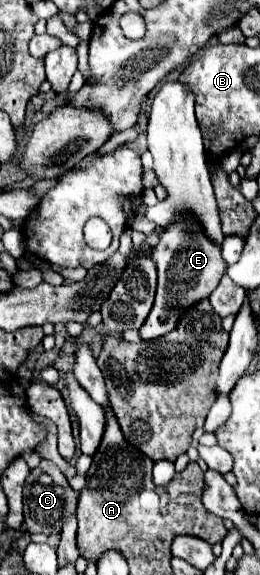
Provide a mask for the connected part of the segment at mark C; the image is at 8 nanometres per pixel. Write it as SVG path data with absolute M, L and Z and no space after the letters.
M42 461L40 467L32 469L26 485L24 485L24 525L28 533L60 533L64 519L74 511L76 507L76 493L72 487L66 483L62 471L50 463Z

